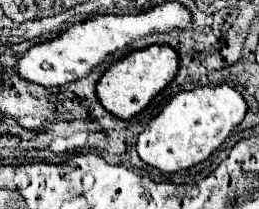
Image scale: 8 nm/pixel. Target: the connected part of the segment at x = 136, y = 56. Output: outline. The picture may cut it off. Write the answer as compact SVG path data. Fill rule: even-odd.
M149 46L145 50L131 52L129 56L121 58L113 66L107 68L101 82L97 84L97 96L101 98L101 104L117 118L131 120L133 116L141 114L151 100L165 90L169 82L179 72L179 54L171 46Z

